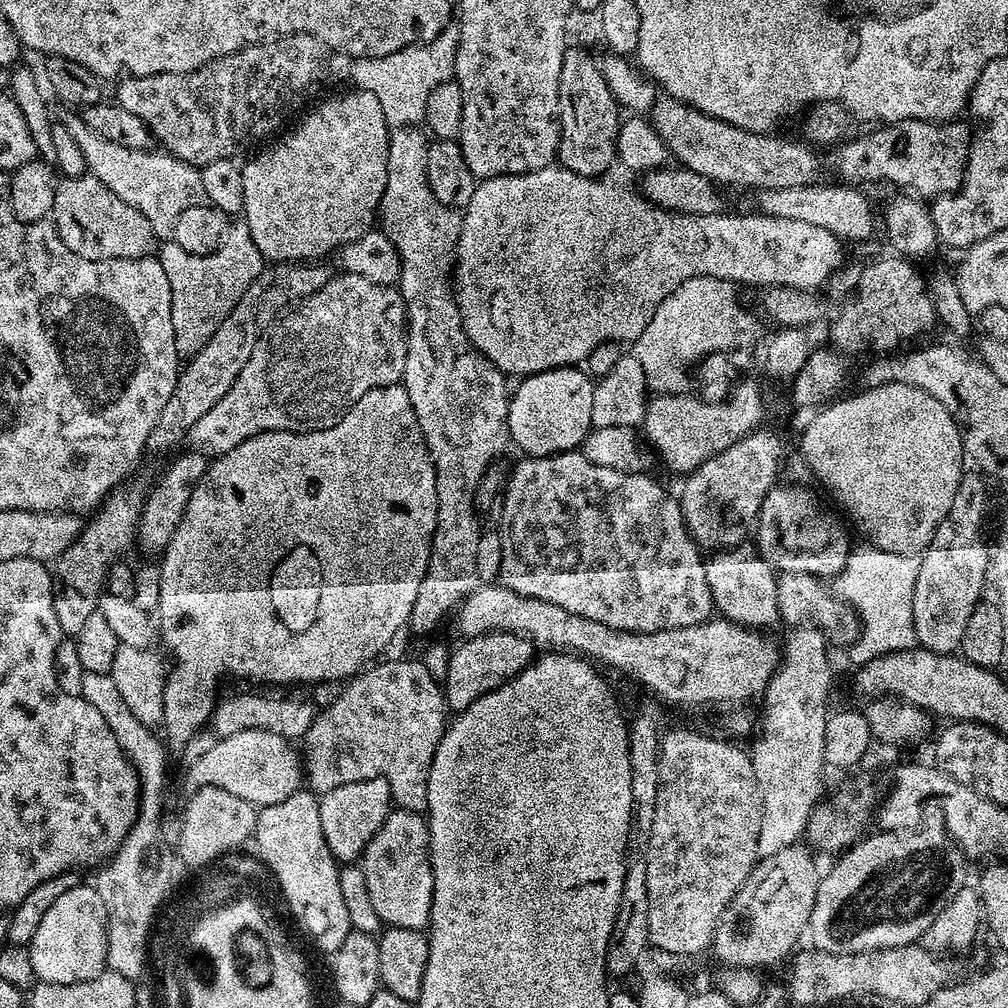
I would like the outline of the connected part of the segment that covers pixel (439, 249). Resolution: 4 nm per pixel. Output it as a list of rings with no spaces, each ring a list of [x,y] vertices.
[[[405,126],[403,128],[392,128],[388,138],[388,153],[386,154],[386,184],[382,190],[382,198],[378,209],[378,224],[386,234],[386,238],[390,240],[394,246],[394,250],[400,259],[400,279],[398,281],[398,291],[400,297],[404,299],[406,305],[406,335],[408,338],[408,353],[406,354],[406,362],[404,363],[404,378],[402,387],[406,390],[406,394],[410,398],[410,406],[414,410],[414,418],[420,427],[422,438],[428,447],[428,453],[432,459],[432,468],[436,472],[436,497],[438,498],[438,518],[434,526],[434,534],[432,535],[432,545],[430,546],[430,558],[426,566],[426,574],[422,578],[422,586],[418,586],[418,598],[414,598],[414,610],[410,621],[410,628],[416,632],[432,632],[448,615],[455,613],[460,605],[464,603],[465,598],[472,593],[478,586],[476,578],[476,567],[474,566],[474,554],[478,550],[478,538],[482,531],[482,525],[476,521],[476,508],[478,509],[478,493],[480,491],[480,483],[484,480],[484,475],[490,470],[492,459],[503,450],[509,447],[510,437],[508,435],[508,402],[510,399],[510,384],[504,373],[498,371],[491,362],[484,359],[479,352],[473,348],[472,343],[466,338],[464,329],[460,327],[460,316],[456,312],[456,301],[454,299],[453,289],[450,287],[450,273],[454,268],[454,253],[456,243],[460,237],[460,221],[457,209],[438,202],[438,198],[434,198],[434,194],[428,185],[428,175],[426,174],[426,158],[428,157],[429,137],[416,126]]]

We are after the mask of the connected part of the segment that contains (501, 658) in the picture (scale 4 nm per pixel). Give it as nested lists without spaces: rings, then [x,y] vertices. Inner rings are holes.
[[[488,632],[484,636],[474,636],[463,641],[457,652],[453,651],[448,659],[448,669],[442,677],[444,703],[453,713],[466,711],[475,700],[487,692],[501,688],[507,680],[515,678],[533,663],[534,645],[525,636],[513,632]]]

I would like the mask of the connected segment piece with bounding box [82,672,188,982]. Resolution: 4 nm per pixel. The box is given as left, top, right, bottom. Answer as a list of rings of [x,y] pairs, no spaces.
[[[85,672],[82,696],[86,702],[90,702],[90,706],[94,706],[94,710],[98,710],[98,714],[102,714],[102,718],[106,718],[106,726],[110,726],[118,746],[131,760],[140,778],[140,810],[135,825],[111,859],[99,867],[95,873],[96,879],[92,882],[106,908],[107,969],[134,982],[146,970],[147,946],[154,926],[154,916],[171,890],[181,886],[188,875],[188,869],[174,854],[160,859],[154,869],[145,868],[144,851],[160,845],[164,836],[160,831],[164,816],[164,748],[155,736],[157,733],[138,722],[134,714],[130,714],[130,708],[126,702],[122,702],[122,694],[118,694],[118,686],[114,686],[114,678],[107,672]]]

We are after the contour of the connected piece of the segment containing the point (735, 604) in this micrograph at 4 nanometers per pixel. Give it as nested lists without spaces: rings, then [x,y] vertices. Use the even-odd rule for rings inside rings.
[[[745,542],[735,548],[720,550],[715,553],[713,560],[709,559],[704,565],[706,582],[710,586],[710,594],[715,611],[731,624],[741,624],[744,628],[753,630],[768,630],[772,623],[780,620],[778,606],[777,573],[772,565],[767,564],[751,543]]]

